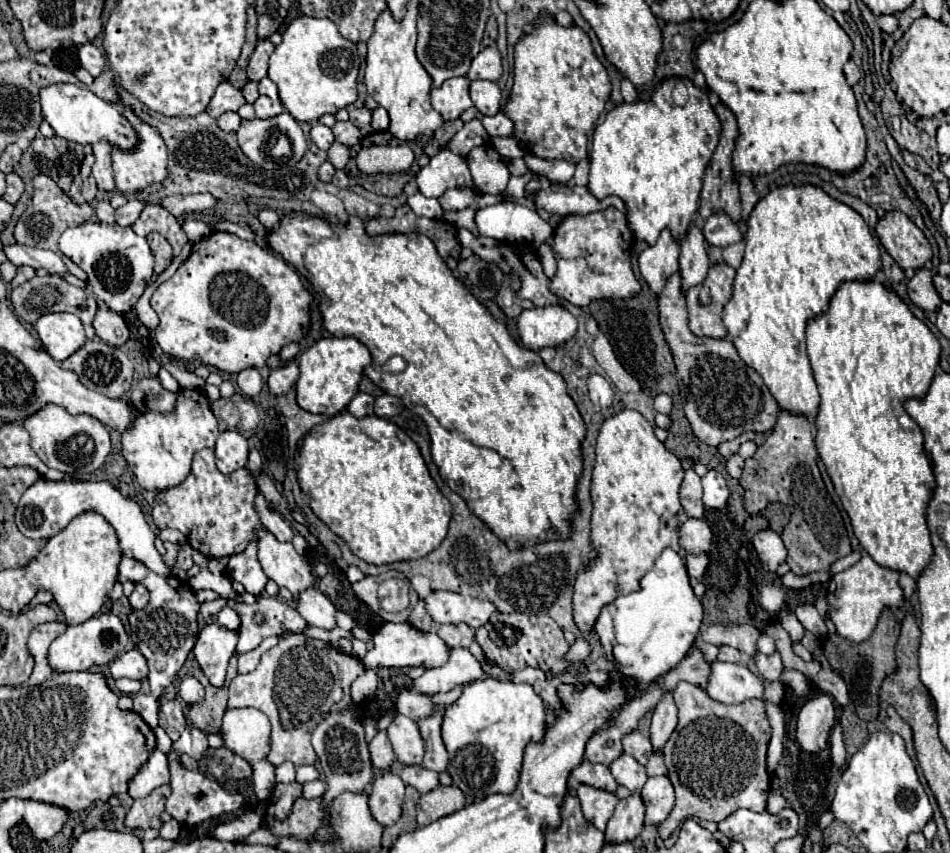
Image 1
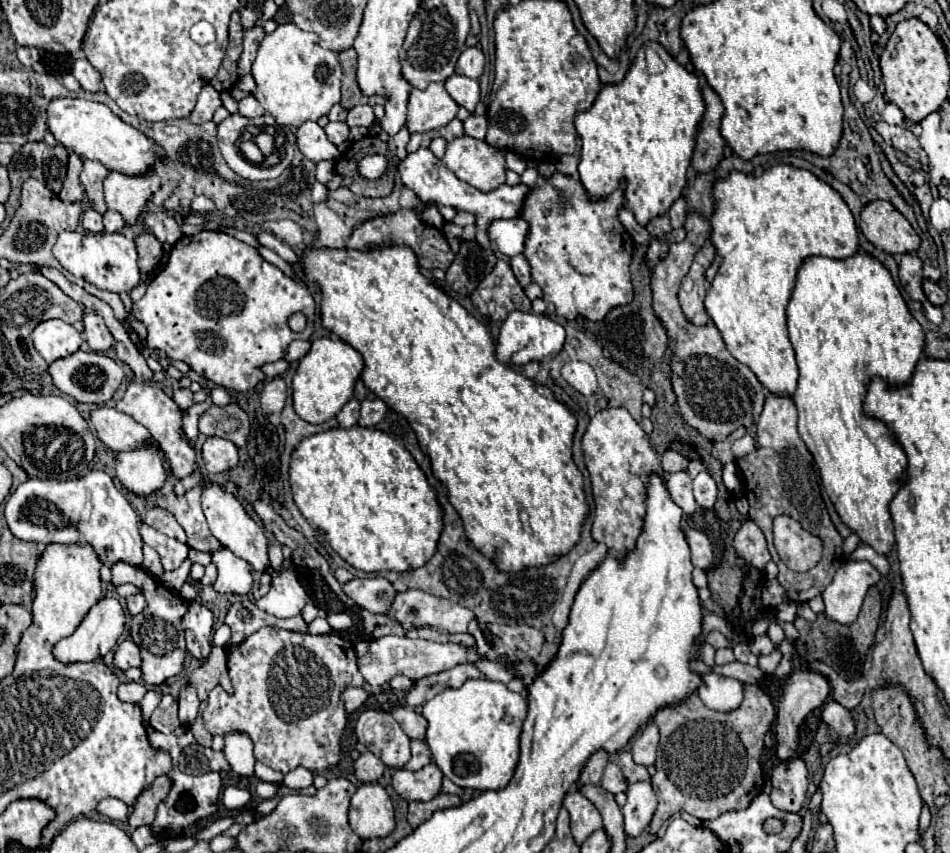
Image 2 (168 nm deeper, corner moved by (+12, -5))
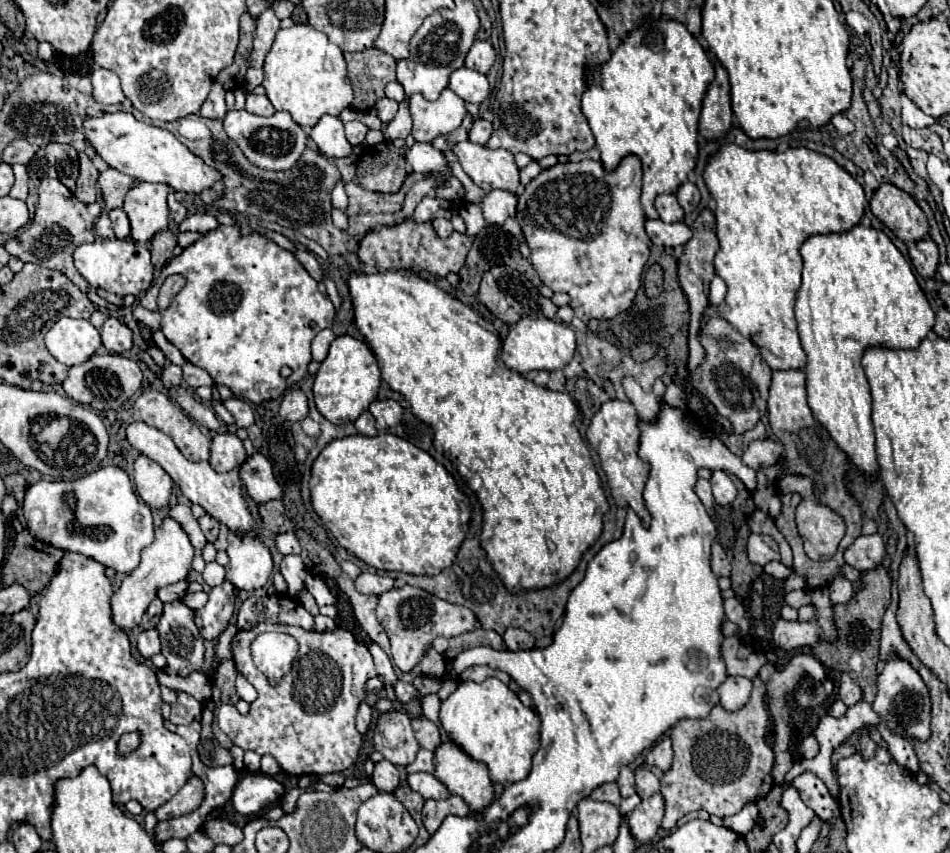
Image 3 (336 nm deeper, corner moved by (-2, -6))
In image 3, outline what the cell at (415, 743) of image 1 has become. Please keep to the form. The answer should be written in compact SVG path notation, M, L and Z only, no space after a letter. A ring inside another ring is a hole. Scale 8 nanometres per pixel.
M387 711L379 717L373 731L373 743L375 749L393 765L409 765L419 751L411 719L401 711Z

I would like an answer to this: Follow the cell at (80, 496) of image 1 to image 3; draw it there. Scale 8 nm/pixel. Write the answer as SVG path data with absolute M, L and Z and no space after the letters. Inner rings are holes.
M113 465L77 481L37 481L27 487L23 513L29 533L39 541L87 555L117 573L131 573L139 565L141 551L153 543L151 509L137 499L129 475Z

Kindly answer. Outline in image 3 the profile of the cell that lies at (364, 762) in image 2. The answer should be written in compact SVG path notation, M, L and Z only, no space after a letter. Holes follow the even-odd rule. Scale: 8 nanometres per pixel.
M383 759L383 761L375 763L375 771L371 775L371 781L381 793L393 793L399 787L399 771L393 763Z

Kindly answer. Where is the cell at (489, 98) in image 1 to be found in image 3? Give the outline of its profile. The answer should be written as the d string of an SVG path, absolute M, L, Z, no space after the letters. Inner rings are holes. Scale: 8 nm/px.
M459 67L449 77L449 89L453 93L457 93L463 101L479 105L489 95L489 81L479 71L473 71L473 69L467 69L467 67Z

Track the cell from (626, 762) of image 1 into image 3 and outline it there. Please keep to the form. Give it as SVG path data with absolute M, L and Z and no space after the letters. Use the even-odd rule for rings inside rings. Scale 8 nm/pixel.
M623 767L617 779L621 797L631 797L635 793L635 779L633 779L633 769L631 767Z

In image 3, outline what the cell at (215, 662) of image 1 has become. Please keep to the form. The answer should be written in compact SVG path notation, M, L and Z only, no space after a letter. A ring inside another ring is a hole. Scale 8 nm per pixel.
M223 581L221 585L209 591L209 601L203 609L195 611L195 625L201 631L203 639L217 639L219 633L227 627L235 609L235 587L231 581Z

